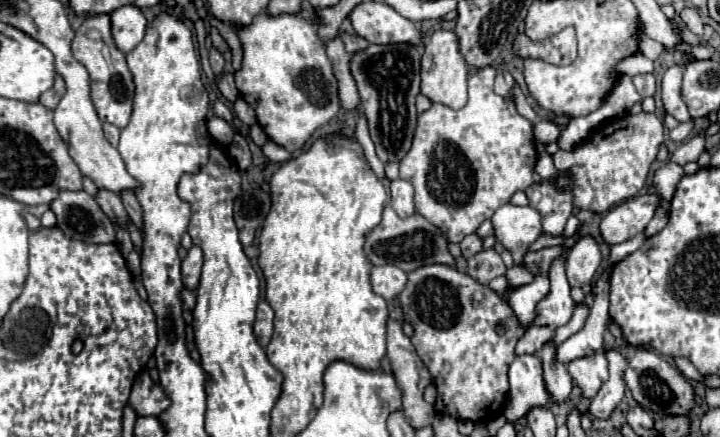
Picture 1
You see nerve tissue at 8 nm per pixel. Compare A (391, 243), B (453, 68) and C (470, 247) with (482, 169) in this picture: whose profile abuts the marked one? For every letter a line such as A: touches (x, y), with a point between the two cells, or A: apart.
A: touches (434, 224)
B: touches (465, 102)
C: touches (466, 236)

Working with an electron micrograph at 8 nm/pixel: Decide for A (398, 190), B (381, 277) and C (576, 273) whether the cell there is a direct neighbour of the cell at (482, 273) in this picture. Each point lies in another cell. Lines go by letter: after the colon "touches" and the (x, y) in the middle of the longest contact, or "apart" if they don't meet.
A: apart
B: apart
C: apart

